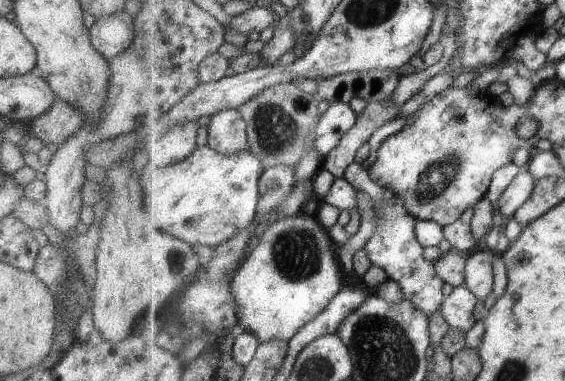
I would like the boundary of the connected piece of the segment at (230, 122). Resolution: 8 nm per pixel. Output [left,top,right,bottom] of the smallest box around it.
[208,109,249,154]

